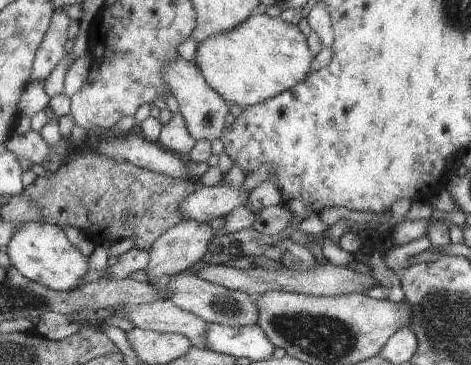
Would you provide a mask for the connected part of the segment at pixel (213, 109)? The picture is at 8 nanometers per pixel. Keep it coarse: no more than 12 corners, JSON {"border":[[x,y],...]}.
{"border":[[179,55],[162,77],[196,141],[223,135],[229,103]]}

